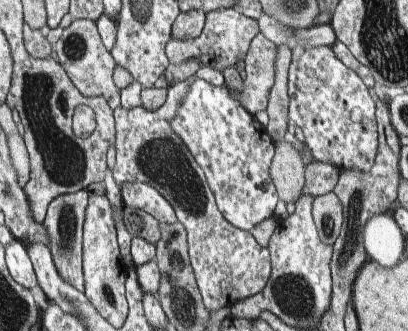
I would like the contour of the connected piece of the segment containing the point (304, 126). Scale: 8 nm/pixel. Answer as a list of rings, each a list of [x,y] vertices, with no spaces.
[[[330,46],[291,48],[289,67],[289,119],[304,133],[304,143],[314,160],[331,163],[346,171],[372,171],[378,155],[378,133],[374,117],[374,99],[358,72],[340,60]]]

